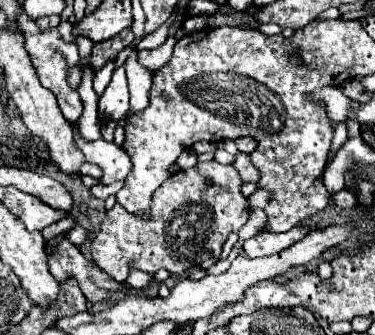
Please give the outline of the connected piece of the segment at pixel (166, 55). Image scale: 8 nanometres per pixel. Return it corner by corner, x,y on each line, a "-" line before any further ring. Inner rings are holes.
169,37
163,45
159,45
157,49
149,49
149,51
139,51
137,57
139,57
139,63
149,69
149,71
157,71
161,69
165,63
169,63
171,59
171,53
173,53
173,47
175,47
175,41
177,37

